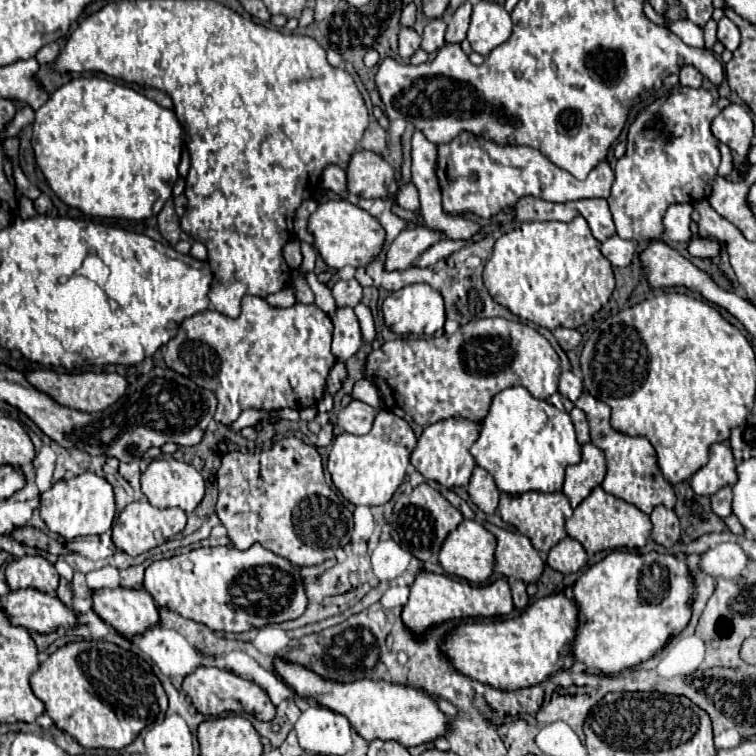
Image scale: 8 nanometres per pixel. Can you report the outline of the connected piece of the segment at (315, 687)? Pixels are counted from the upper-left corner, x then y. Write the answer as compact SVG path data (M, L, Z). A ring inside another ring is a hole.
M276 660L276 670L280 678L298 694L308 700L314 700L320 706L326 706L338 714L344 714L352 726L360 732L360 736L368 742L380 738L380 740L396 740L402 746L420 746L426 742L434 742L440 736L448 734L450 716L444 714L436 702L436 698L426 692L418 690L414 686L404 684L392 684L386 680L358 680L350 684L336 684L330 680L322 680L312 670L306 670L304 666L290 664L284 660Z

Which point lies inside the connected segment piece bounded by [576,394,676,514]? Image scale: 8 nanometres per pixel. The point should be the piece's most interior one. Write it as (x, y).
(632, 474)

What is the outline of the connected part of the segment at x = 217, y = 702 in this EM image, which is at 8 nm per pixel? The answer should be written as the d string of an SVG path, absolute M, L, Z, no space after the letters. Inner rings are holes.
M200 666L192 674L188 674L184 678L182 690L190 696L194 708L204 716L220 716L224 712L236 712L236 714L246 712L246 714L256 716L256 720L270 722L276 714L276 706L270 702L268 694L260 686L256 686L254 682L244 680L228 670L220 670L216 666Z

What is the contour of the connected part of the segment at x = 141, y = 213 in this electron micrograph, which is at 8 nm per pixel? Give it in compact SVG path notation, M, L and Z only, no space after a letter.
M72 78L36 110L32 148L52 192L68 206L100 218L146 220L172 198L182 128L172 110L106 78Z

